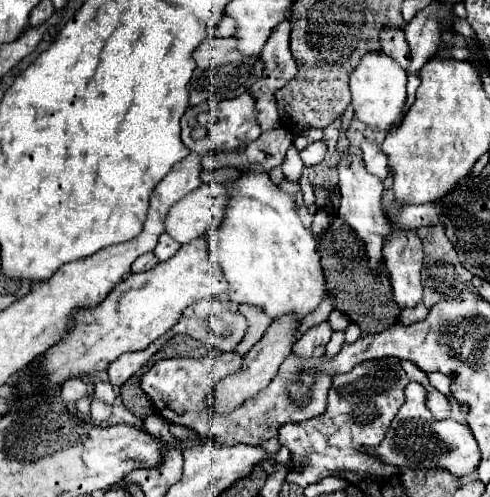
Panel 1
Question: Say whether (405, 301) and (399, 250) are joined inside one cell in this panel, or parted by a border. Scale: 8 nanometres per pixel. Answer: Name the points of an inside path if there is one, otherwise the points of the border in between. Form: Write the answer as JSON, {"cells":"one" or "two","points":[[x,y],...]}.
{"cells":"one","points":[[396,273]]}

